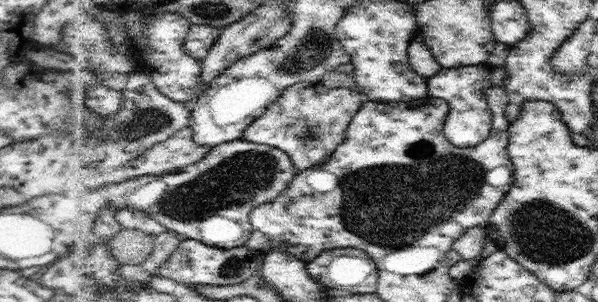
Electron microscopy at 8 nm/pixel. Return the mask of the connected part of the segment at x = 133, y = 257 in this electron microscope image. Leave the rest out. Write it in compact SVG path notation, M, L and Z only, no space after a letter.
M123 228L109 245L123 265L144 265L156 249L156 238L142 230Z

